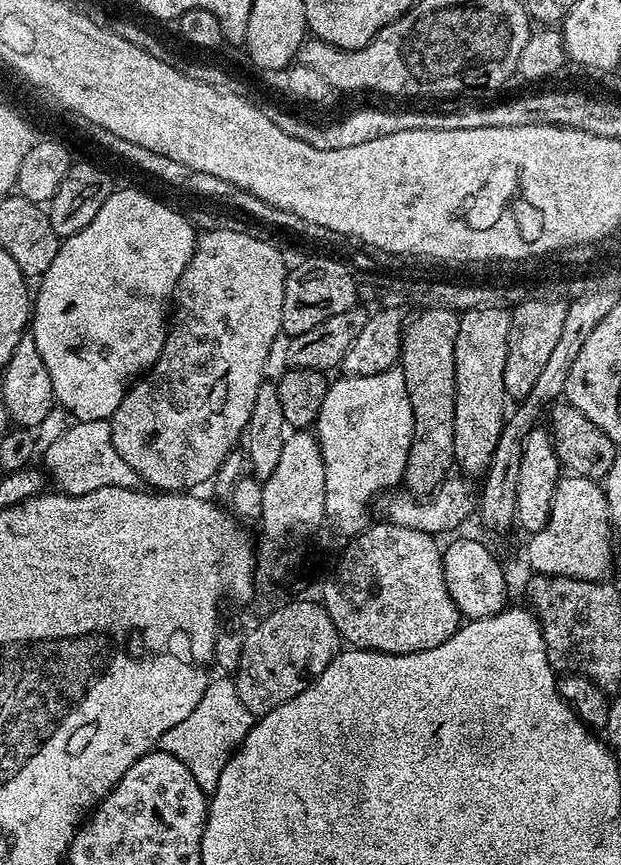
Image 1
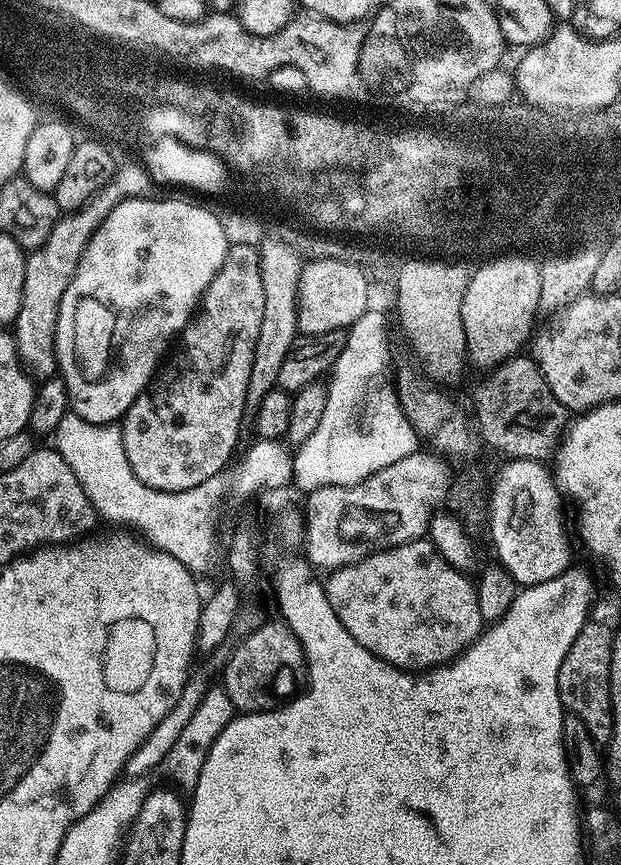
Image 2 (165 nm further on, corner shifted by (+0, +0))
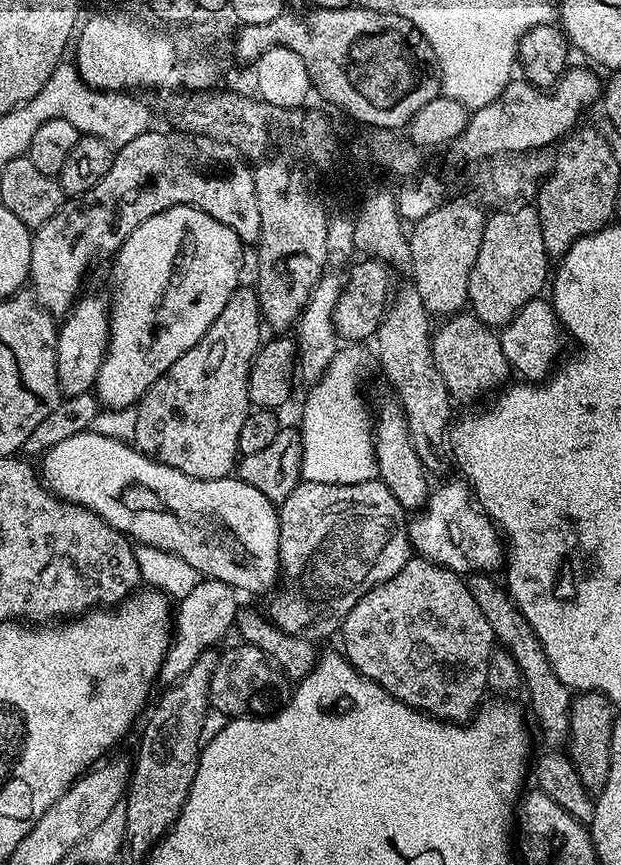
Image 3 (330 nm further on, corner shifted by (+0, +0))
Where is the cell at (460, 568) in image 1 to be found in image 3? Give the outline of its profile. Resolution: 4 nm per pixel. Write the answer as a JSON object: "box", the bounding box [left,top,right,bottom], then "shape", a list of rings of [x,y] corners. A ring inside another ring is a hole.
{"box":[374,398,430,510],"shape":[[[389,398],[381,402],[380,413],[377,411],[374,416],[374,443],[378,479],[390,490],[390,494],[394,494],[394,498],[398,498],[405,510],[423,509],[430,493],[430,472],[425,468],[422,458],[418,458],[418,450],[414,450],[399,400]]]}

